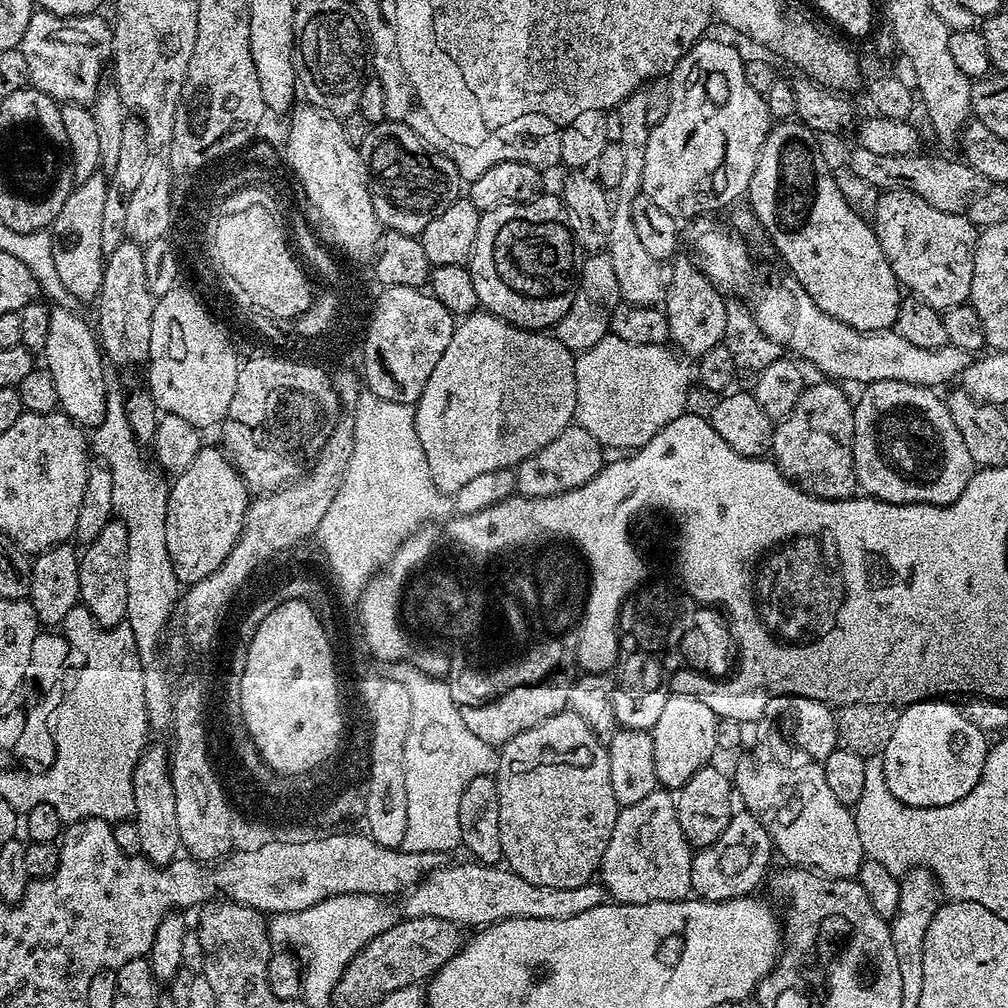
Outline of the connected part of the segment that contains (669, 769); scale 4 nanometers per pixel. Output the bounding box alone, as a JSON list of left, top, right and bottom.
[650,692,718,790]

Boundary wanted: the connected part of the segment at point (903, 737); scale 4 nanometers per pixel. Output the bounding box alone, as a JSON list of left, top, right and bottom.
[886,698,989,808]

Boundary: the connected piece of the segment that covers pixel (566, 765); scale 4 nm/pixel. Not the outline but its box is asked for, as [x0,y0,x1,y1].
[494,710,618,888]

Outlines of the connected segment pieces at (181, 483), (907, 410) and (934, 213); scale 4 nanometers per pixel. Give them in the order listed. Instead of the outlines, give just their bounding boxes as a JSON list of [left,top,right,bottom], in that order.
[[166,447,250,586],[852,380,974,506],[874,188,978,310]]

